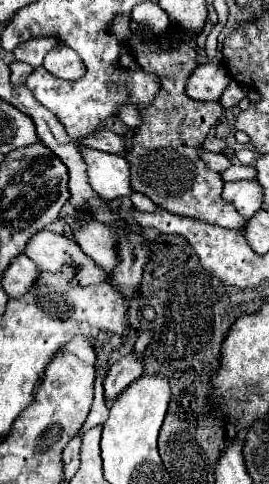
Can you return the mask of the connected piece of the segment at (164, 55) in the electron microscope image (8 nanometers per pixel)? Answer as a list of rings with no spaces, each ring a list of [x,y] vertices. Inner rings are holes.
[[[174,26],[160,38],[144,34],[130,36],[130,42],[140,48],[136,62],[144,72],[156,72],[156,76],[160,76],[160,92],[148,108],[140,108],[142,122],[134,128],[130,146],[126,146],[124,158],[130,166],[130,188],[132,192],[146,194],[154,204],[172,214],[198,218],[230,230],[242,230],[246,220],[220,196],[224,188],[222,176],[208,170],[198,154],[208,130],[222,116],[224,108],[220,102],[196,102],[184,94],[186,80],[196,68],[196,42],[186,36],[178,42],[178,36],[182,34]]]

